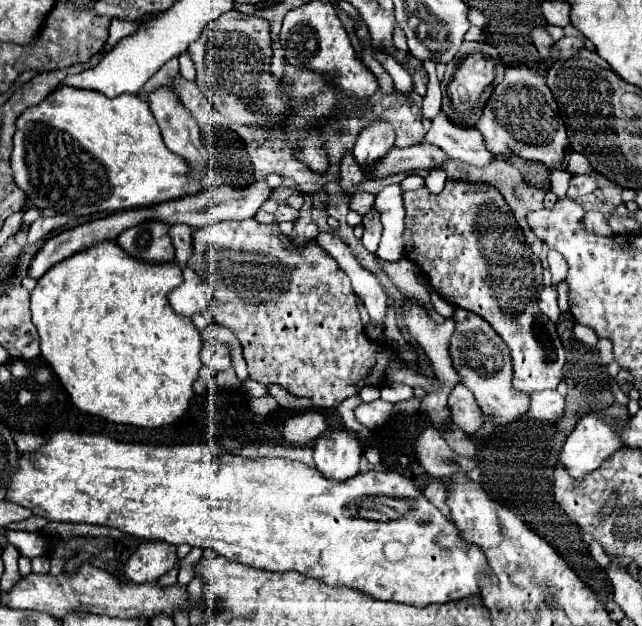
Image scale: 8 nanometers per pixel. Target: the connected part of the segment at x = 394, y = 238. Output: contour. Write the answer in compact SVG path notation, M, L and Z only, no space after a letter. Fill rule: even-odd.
M387 185L375 197L375 209L381 213L381 223L383 223L383 237L375 255L381 261L399 261L405 255L403 253L405 209L399 185Z

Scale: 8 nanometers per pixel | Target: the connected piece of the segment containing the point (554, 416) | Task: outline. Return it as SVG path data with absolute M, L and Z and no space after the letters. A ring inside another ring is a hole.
M537 391L531 395L529 417L541 421L557 421L565 413L565 397L559 391Z

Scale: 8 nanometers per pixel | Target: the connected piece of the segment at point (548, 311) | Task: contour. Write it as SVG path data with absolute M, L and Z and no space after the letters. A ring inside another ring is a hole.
M545 287L539 295L539 309L543 315L547 315L553 323L557 323L561 311L557 307L557 289L555 287Z

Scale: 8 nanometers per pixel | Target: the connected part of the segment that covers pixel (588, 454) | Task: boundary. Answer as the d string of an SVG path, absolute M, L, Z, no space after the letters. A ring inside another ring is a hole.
M585 415L567 437L559 461L575 481L581 481L619 447L623 445L613 427L605 425L601 419L597 419L597 415Z

